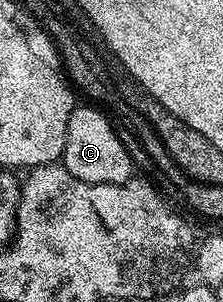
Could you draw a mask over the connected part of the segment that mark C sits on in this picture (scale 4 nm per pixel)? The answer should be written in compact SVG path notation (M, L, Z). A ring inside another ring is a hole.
M76 106L68 118L66 145L60 161L63 168L76 178L93 184L124 184L131 179L130 172L135 171L133 162L125 149L126 140L118 137L110 120L98 108Z

